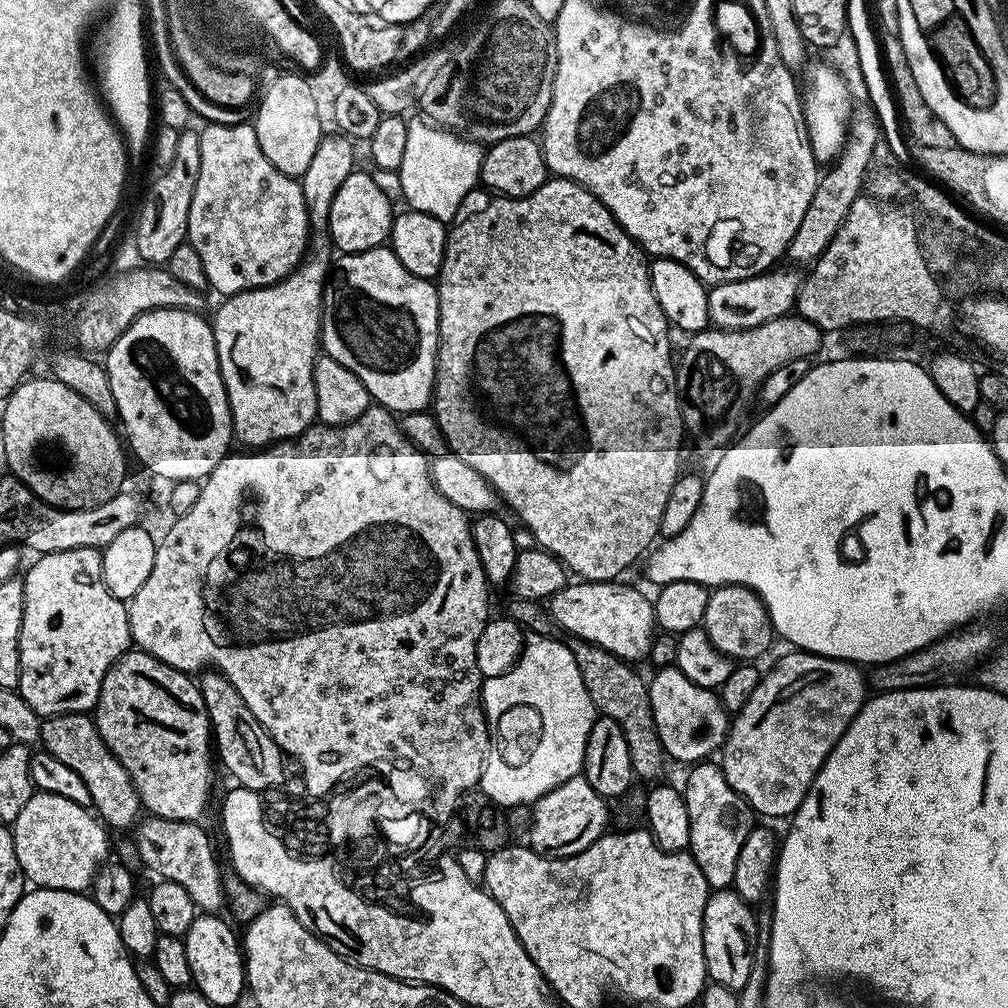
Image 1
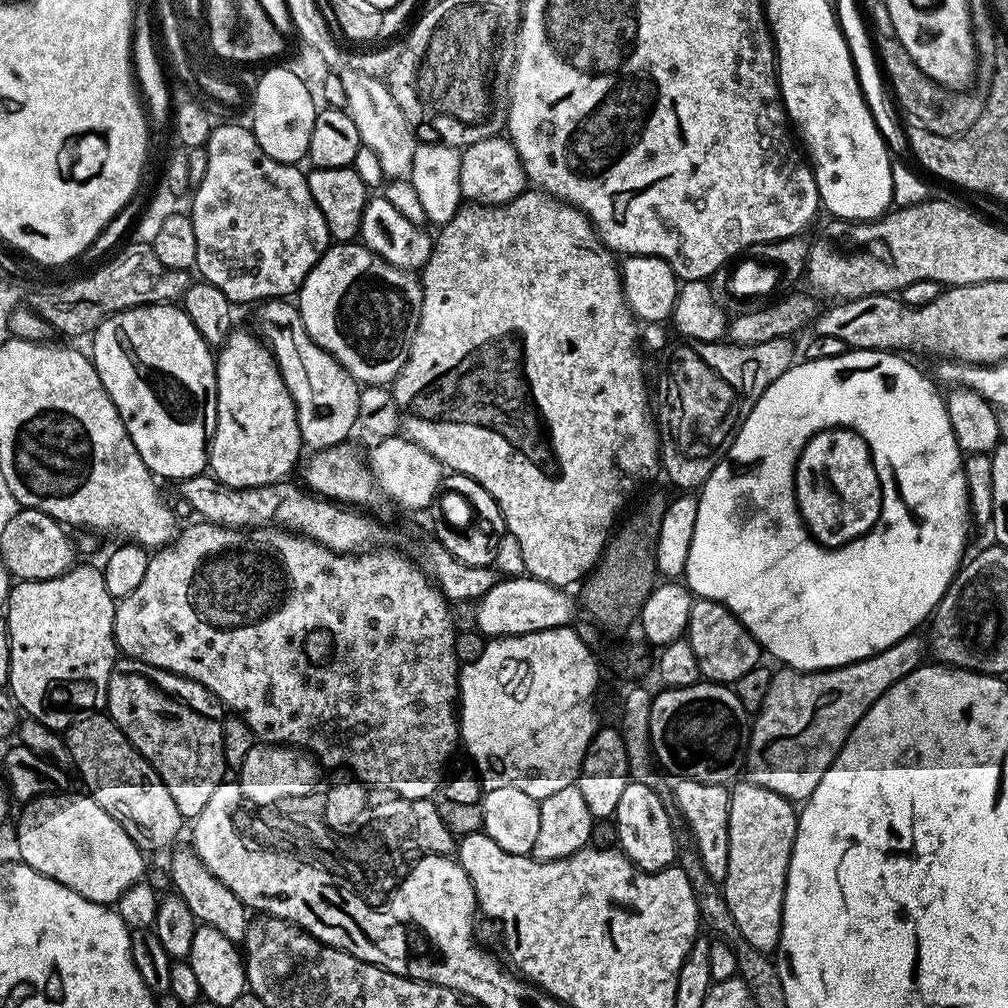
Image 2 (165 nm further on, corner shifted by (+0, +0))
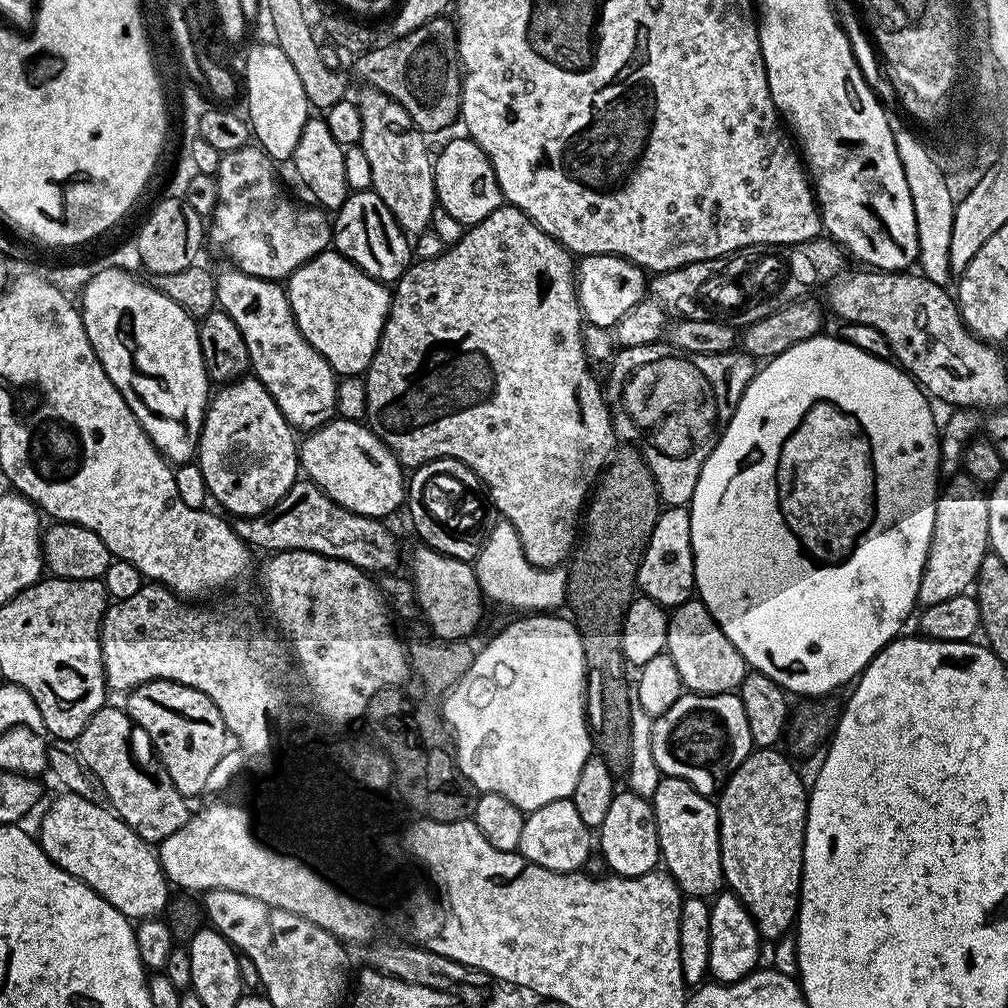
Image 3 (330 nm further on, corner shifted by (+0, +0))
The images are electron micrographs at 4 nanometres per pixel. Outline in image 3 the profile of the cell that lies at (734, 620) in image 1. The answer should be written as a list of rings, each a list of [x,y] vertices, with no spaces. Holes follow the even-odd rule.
[[[699,598],[690,599],[671,609],[666,651],[670,658],[674,658],[674,667],[677,668],[678,678],[682,678],[685,689],[703,696],[736,692],[746,671],[742,654],[738,654],[734,642],[726,638],[722,626],[718,626],[710,610]]]

